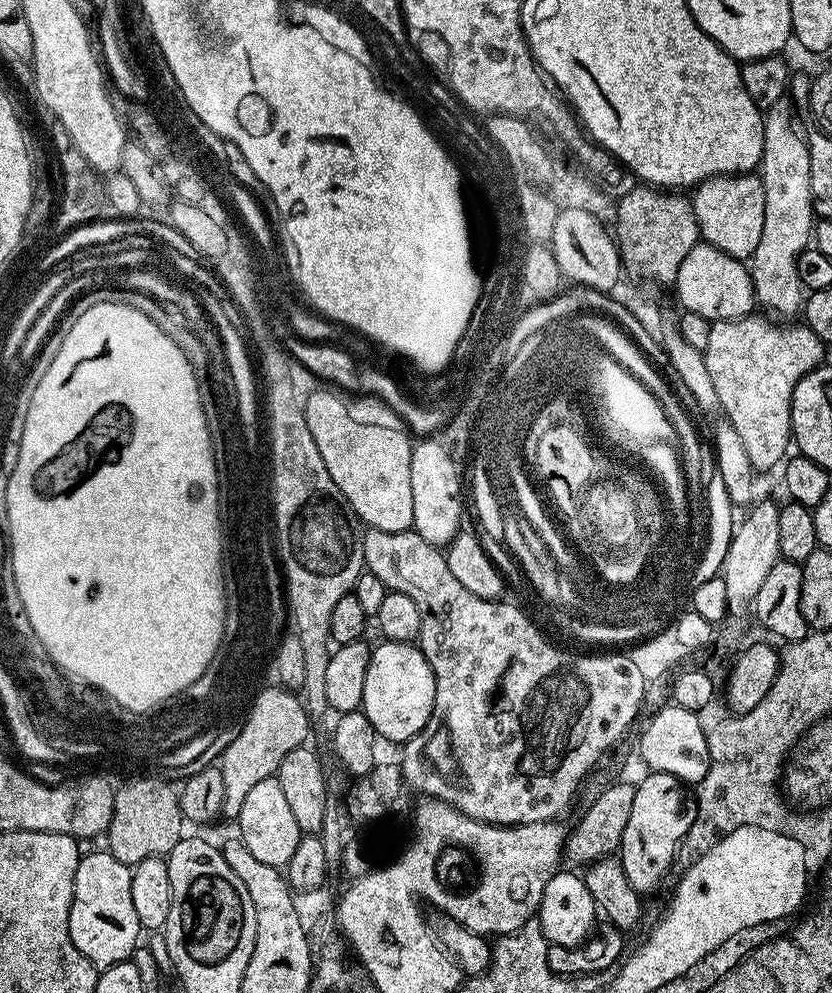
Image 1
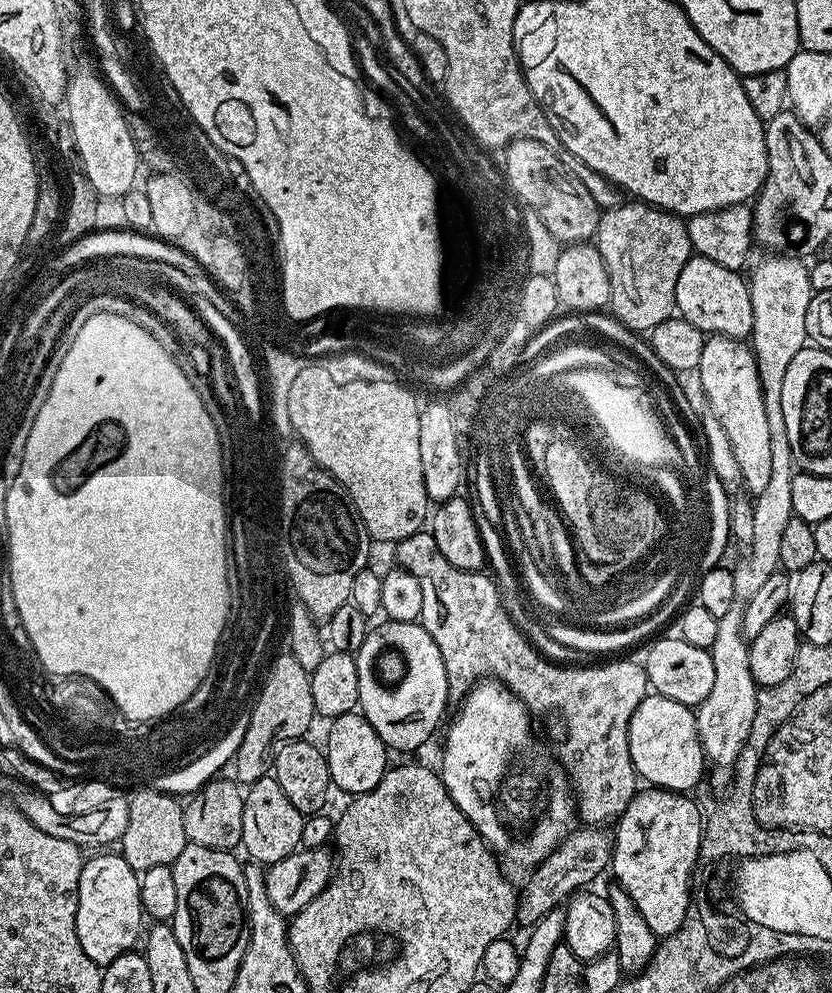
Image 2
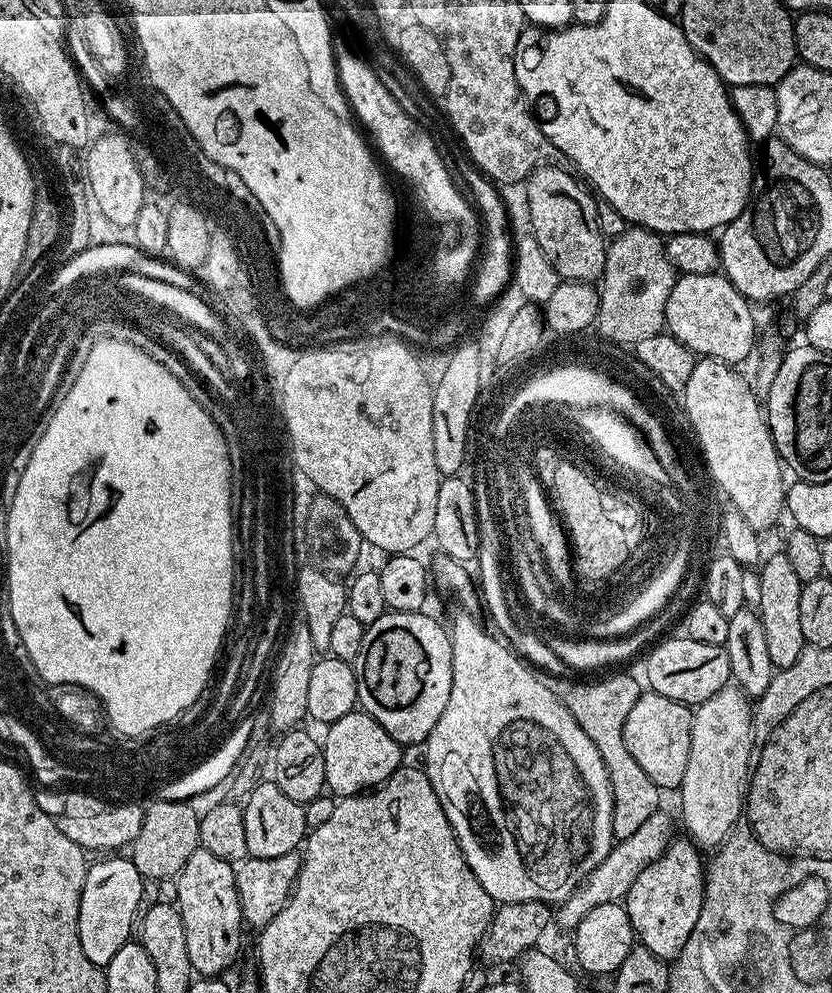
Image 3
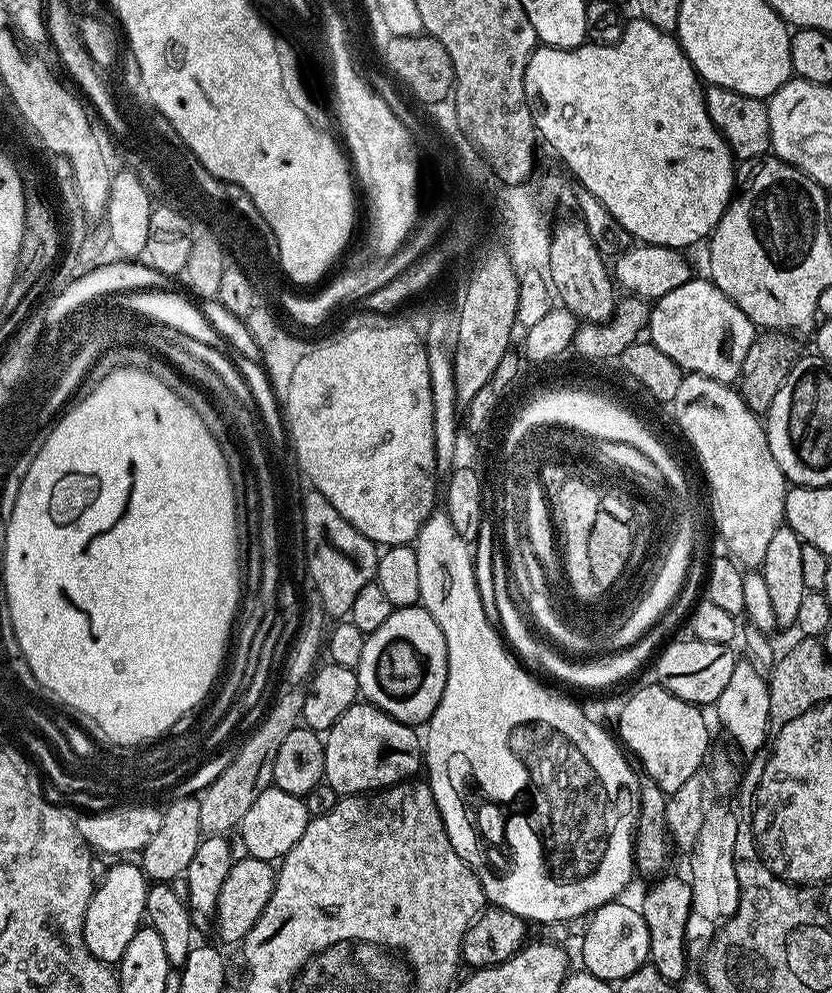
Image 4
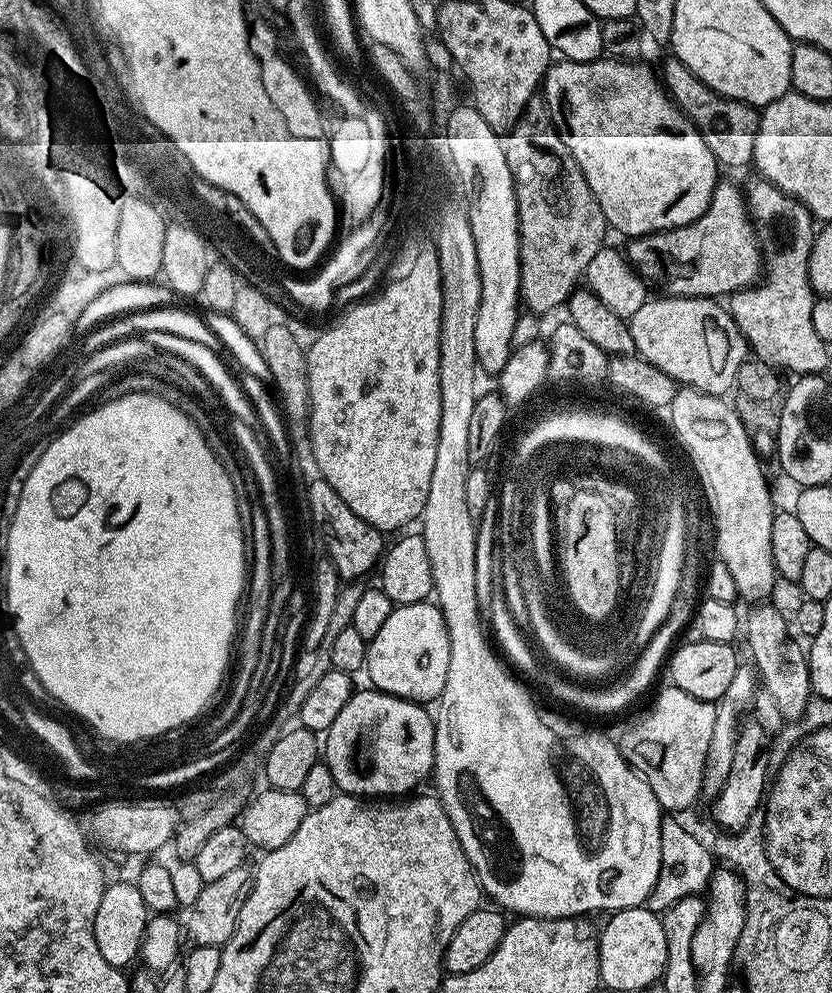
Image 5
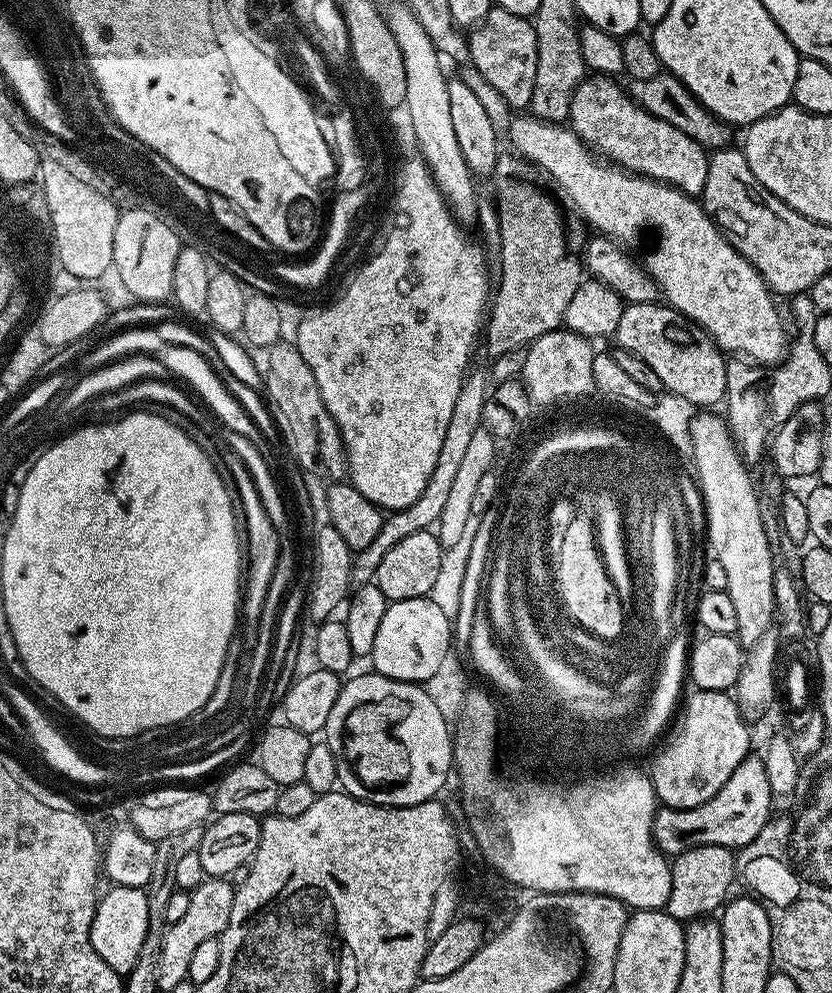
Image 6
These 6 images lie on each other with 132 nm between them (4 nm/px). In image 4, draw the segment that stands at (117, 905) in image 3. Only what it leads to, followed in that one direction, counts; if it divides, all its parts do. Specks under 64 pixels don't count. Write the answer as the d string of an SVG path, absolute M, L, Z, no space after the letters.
M128 862L113 863L116 865L101 880L99 877L84 919L84 937L90 954L94 954L94 958L109 966L119 965L122 954L126 954L130 938L134 938L146 916L144 907L150 887L149 881L139 863L124 863Z

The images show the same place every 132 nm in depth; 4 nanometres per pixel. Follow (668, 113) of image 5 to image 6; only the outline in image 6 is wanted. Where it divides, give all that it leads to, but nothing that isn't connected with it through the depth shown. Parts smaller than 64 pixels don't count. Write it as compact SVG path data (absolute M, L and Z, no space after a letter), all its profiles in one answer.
M599 74L589 75L574 90L574 98L570 102L570 114L567 123L572 131L577 132L582 143L587 144L593 152L603 159L637 176L648 176L651 180L661 180L664 184L670 184L689 196L699 197L706 186L706 170L708 169L709 153L694 138L682 134L670 122L662 122L662 118L654 118L646 110L642 110L623 87L616 85L617 81L610 76Z

